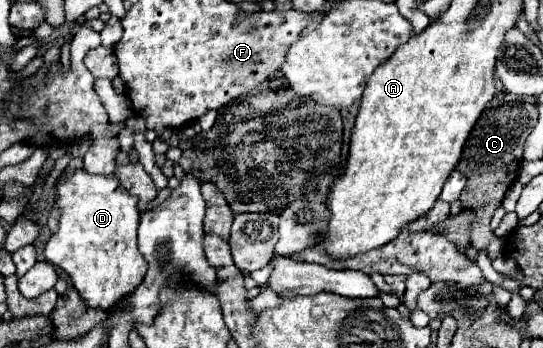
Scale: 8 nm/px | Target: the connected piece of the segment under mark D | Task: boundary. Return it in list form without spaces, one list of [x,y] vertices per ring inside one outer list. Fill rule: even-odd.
[[[78,168],[74,172],[64,170],[56,180],[56,206],[60,218],[58,218],[58,230],[52,232],[50,240],[46,242],[44,256],[50,264],[62,268],[70,276],[72,286],[92,308],[108,310],[118,298],[132,294],[132,290],[142,282],[146,274],[148,264],[136,246],[136,230],[140,222],[140,212],[136,202],[138,198],[126,194],[120,188],[116,176],[88,174],[84,168]]]

